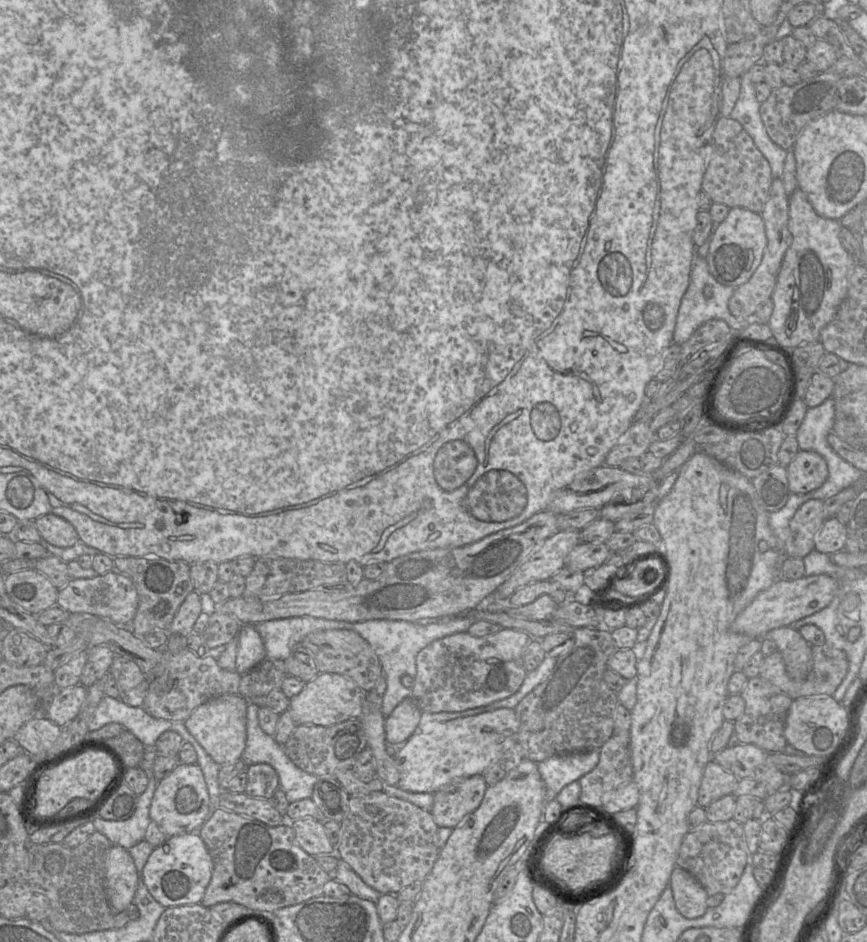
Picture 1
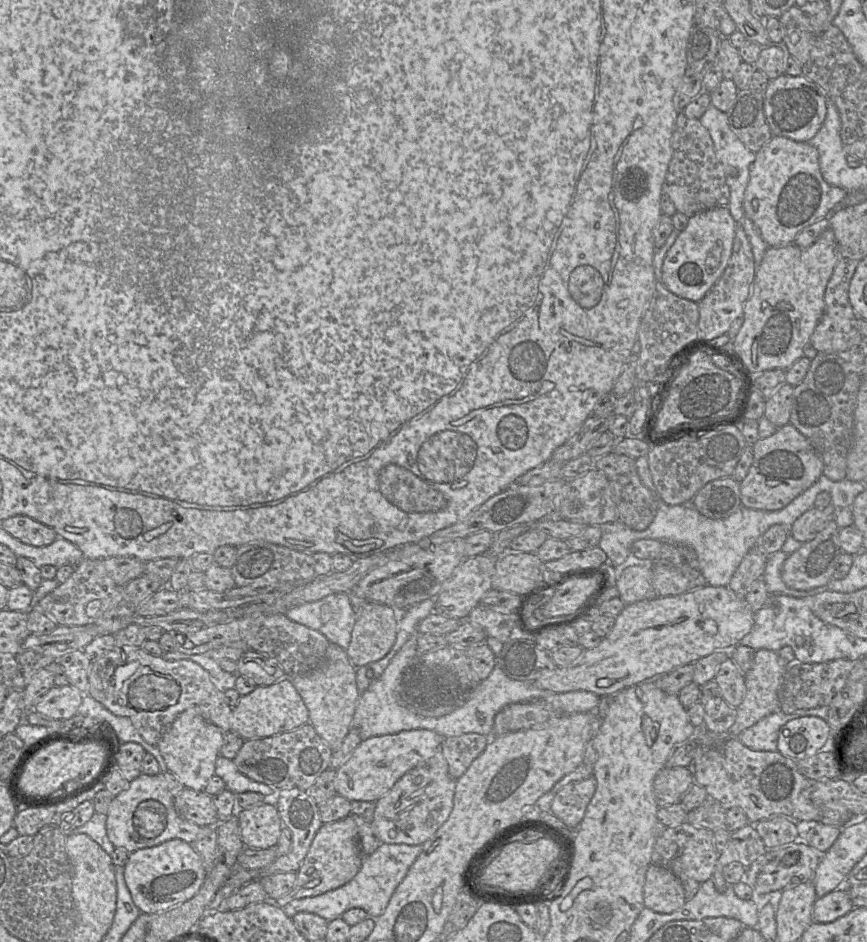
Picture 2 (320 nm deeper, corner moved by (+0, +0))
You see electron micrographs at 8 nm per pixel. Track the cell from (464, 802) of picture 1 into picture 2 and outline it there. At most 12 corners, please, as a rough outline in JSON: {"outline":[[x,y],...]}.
{"outline":[[441,751],[376,803],[384,844],[422,845],[447,820],[456,780]]}

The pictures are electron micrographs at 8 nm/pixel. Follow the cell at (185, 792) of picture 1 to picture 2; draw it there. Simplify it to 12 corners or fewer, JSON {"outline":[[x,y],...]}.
{"outline":[[159,775],[113,797],[106,832],[129,853],[202,827],[181,818]]}

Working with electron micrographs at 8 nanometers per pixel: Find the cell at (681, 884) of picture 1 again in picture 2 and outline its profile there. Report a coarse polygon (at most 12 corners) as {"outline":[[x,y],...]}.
{"outline":[[650,864],[644,906],[669,914],[685,903],[681,880]]}

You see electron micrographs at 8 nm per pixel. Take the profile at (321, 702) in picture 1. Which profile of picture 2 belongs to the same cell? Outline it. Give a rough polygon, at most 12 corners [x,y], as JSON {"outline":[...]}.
{"outline":[[290,678],[257,686],[232,709],[246,741],[292,731],[308,709]]}

